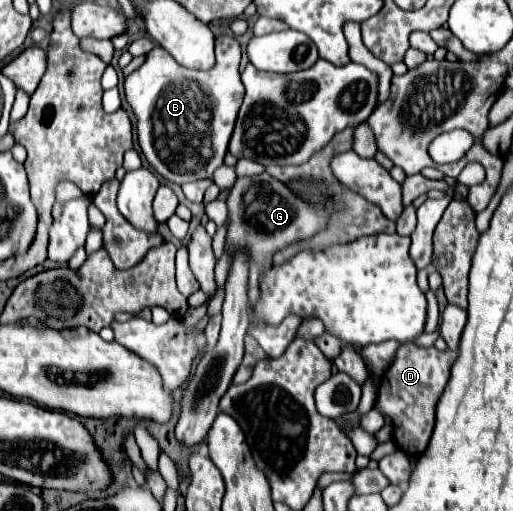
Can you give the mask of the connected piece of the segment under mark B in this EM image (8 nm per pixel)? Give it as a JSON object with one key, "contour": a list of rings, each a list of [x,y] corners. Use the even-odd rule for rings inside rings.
{"contour":[[[230,35],[216,37],[216,63],[208,71],[194,71],[178,65],[162,47],[154,47],[140,69],[126,77],[126,101],[130,103],[138,119],[138,143],[148,159],[150,167],[172,183],[190,183],[198,179],[212,177],[212,173],[224,163],[228,151],[228,141],[236,123],[238,109],[244,97],[244,85],[240,81],[240,55],[242,49],[238,41]]]}

